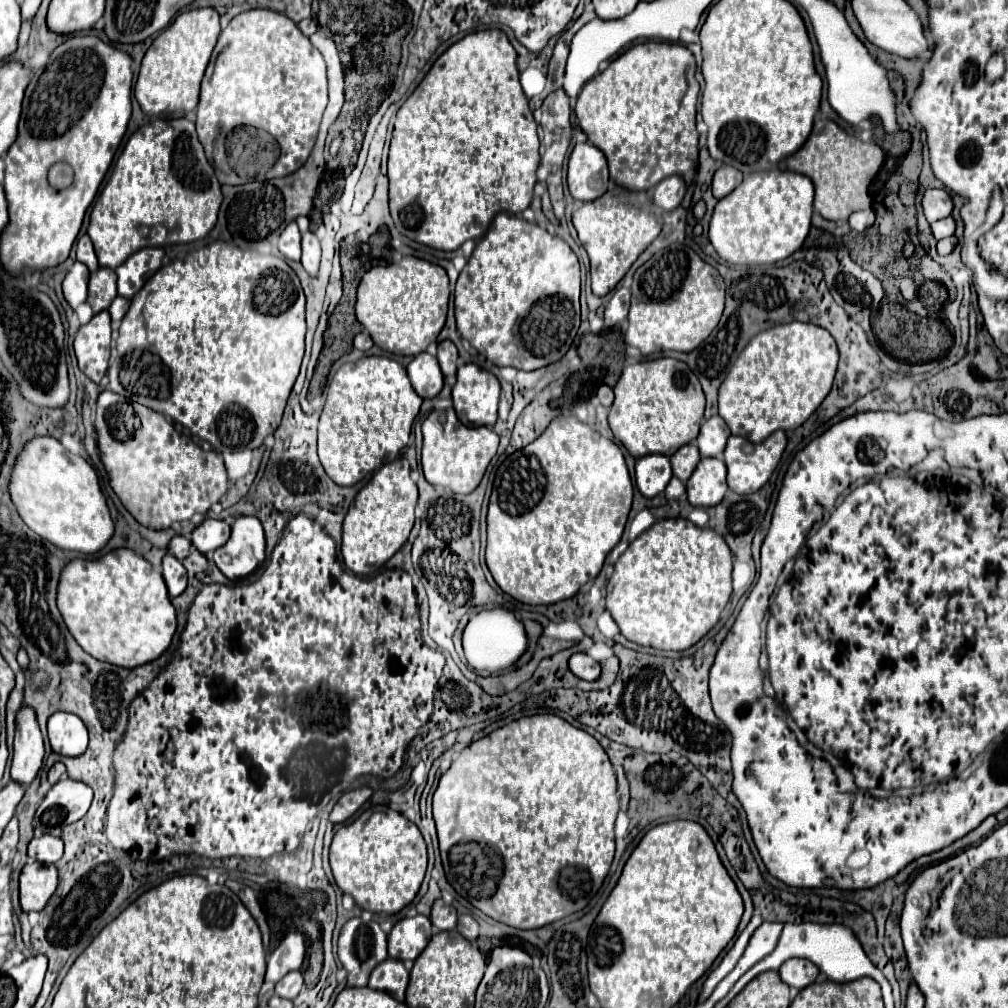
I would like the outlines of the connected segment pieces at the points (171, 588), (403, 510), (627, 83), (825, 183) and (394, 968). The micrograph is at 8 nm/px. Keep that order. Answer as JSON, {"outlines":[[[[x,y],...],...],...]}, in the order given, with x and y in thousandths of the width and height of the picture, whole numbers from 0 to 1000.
{"outlines":[[[[165,549],[163,555],[161,555],[161,570],[163,570],[163,576],[165,576],[169,592],[175,592],[185,584],[185,564],[169,549]]],[[[393,455],[377,463],[369,475],[355,487],[343,513],[339,531],[339,553],[353,570],[367,570],[377,564],[405,535],[411,521],[411,501],[415,495],[413,479],[407,475],[403,455]]],[[[641,41],[625,47],[615,57],[611,57],[605,66],[591,76],[587,76],[575,90],[569,114],[575,122],[575,128],[583,134],[583,140],[593,146],[605,166],[605,178],[623,188],[623,189],[643,189],[667,174],[679,178],[681,184],[687,184],[692,172],[692,130],[690,130],[690,96],[694,84],[688,76],[690,61],[687,53],[675,43],[659,41]]],[[[810,118],[802,140],[784,156],[780,156],[774,166],[780,170],[796,172],[808,182],[808,207],[823,219],[839,219],[839,215],[847,209],[855,209],[863,205],[863,193],[859,193],[859,186],[871,172],[877,160],[877,152],[869,142],[855,142],[853,138],[841,134],[827,120]]],[[[387,949],[379,953],[375,959],[371,959],[367,973],[365,973],[367,981],[383,983],[395,993],[401,993],[403,977],[405,977],[405,963],[401,961],[399,953],[387,951]]]]}

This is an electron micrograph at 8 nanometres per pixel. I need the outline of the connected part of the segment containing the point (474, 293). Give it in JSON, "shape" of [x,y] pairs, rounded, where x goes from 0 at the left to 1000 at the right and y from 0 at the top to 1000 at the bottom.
{"shape":[[[494,211],[456,269],[450,291],[456,332],[490,362],[530,368],[560,354],[575,322],[573,255],[552,233],[506,211]]]}

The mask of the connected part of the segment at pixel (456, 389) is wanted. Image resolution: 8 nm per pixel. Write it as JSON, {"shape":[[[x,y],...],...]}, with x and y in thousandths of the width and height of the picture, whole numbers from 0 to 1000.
{"shape":[[[470,360],[454,364],[454,378],[448,384],[448,396],[452,412],[460,422],[488,424],[492,420],[494,394],[496,380],[486,368]]]}

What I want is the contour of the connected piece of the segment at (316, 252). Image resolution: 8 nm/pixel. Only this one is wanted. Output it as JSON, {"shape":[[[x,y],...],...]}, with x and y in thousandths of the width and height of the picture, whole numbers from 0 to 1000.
{"shape":[[[306,229],[300,233],[300,263],[306,269],[306,273],[313,273],[315,261],[317,261],[317,239],[310,229]]]}

